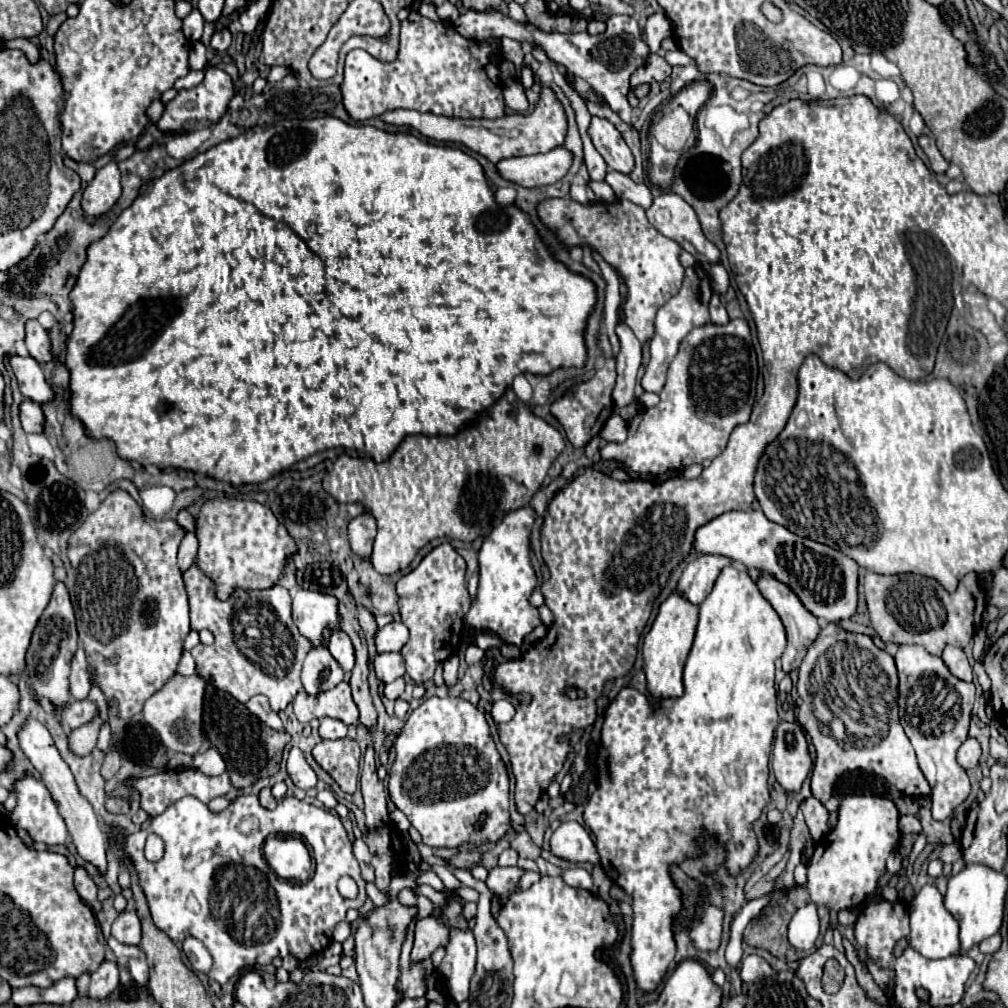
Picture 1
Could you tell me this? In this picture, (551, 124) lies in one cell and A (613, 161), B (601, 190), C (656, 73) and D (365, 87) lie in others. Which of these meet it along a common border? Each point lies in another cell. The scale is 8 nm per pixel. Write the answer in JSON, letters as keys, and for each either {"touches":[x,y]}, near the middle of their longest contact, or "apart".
{"A":"apart","B":"apart","C":"apart","D":{"touches":[441,114]}}

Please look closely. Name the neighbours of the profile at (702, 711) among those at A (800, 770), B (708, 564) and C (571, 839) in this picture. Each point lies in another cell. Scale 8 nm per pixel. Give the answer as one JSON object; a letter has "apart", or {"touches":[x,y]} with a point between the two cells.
{"A":{"touches":[773,739]},"B":{"touches":[714,582]},"C":{"touches":[594,844]}}

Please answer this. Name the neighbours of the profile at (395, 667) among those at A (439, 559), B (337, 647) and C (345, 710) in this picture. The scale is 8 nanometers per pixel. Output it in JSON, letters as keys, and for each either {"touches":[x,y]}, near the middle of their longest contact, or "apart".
{"A":{"touches":[404,661]},"B":"apart","C":"apart"}

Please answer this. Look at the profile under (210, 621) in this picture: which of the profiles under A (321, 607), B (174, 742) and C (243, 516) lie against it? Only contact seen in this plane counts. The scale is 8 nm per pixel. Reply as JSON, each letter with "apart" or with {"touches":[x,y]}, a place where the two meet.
{"A":{"touches":[303,634]},"B":{"touches":[202,679]},"C":{"touches":[233,590]}}

